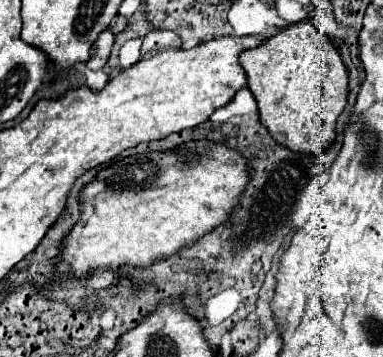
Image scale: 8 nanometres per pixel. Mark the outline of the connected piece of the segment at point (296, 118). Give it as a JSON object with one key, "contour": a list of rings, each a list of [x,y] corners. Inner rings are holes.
{"contour":[[[303,20],[281,30],[277,36],[267,38],[261,46],[245,50],[239,62],[247,72],[249,90],[257,100],[261,124],[269,130],[273,140],[277,140],[277,144],[281,144],[283,148],[295,152],[313,152],[317,156],[325,154],[329,146],[335,142],[335,124],[341,112],[345,110],[349,96],[349,74],[333,42],[329,42],[313,26],[311,20]]]}

